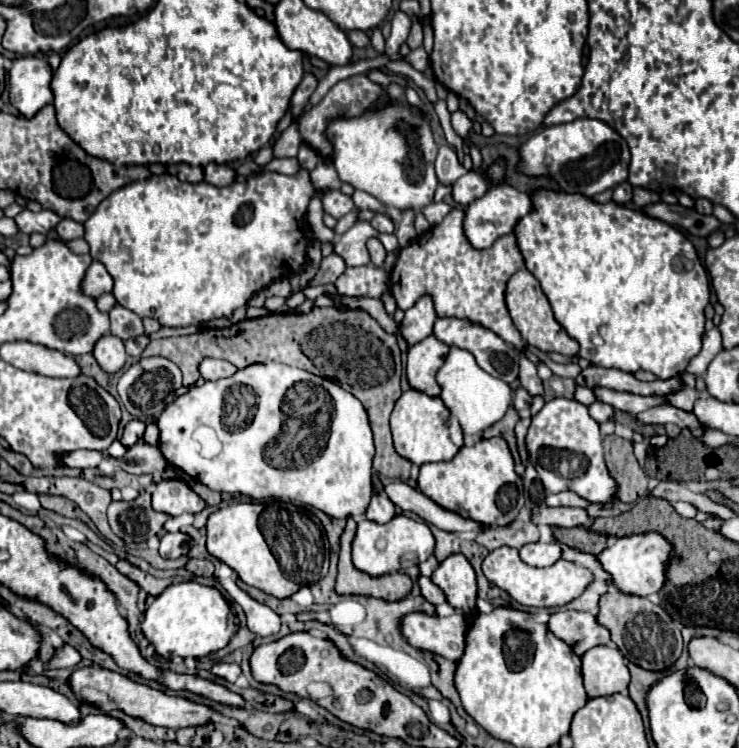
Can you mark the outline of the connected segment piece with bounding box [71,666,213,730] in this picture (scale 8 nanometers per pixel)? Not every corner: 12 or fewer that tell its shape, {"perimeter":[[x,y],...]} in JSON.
{"perimeter":[[83,666],[79,700],[179,730],[213,710],[123,674]]}

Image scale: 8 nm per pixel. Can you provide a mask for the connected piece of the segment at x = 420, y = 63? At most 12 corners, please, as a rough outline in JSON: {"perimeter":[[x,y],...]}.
{"perimeter":[[423,48],[413,50],[405,58],[417,70],[425,70],[427,52]]}

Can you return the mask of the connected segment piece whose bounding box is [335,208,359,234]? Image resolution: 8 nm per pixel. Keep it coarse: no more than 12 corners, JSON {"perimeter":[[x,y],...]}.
{"perimeter":[[357,208],[337,222],[337,234],[345,234],[359,218]]}

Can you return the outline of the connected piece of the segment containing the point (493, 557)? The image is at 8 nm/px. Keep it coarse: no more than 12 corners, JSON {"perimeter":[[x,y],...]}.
{"perimeter":[[507,546],[489,552],[483,574],[519,604],[569,604],[591,570],[561,558],[533,568]]}

